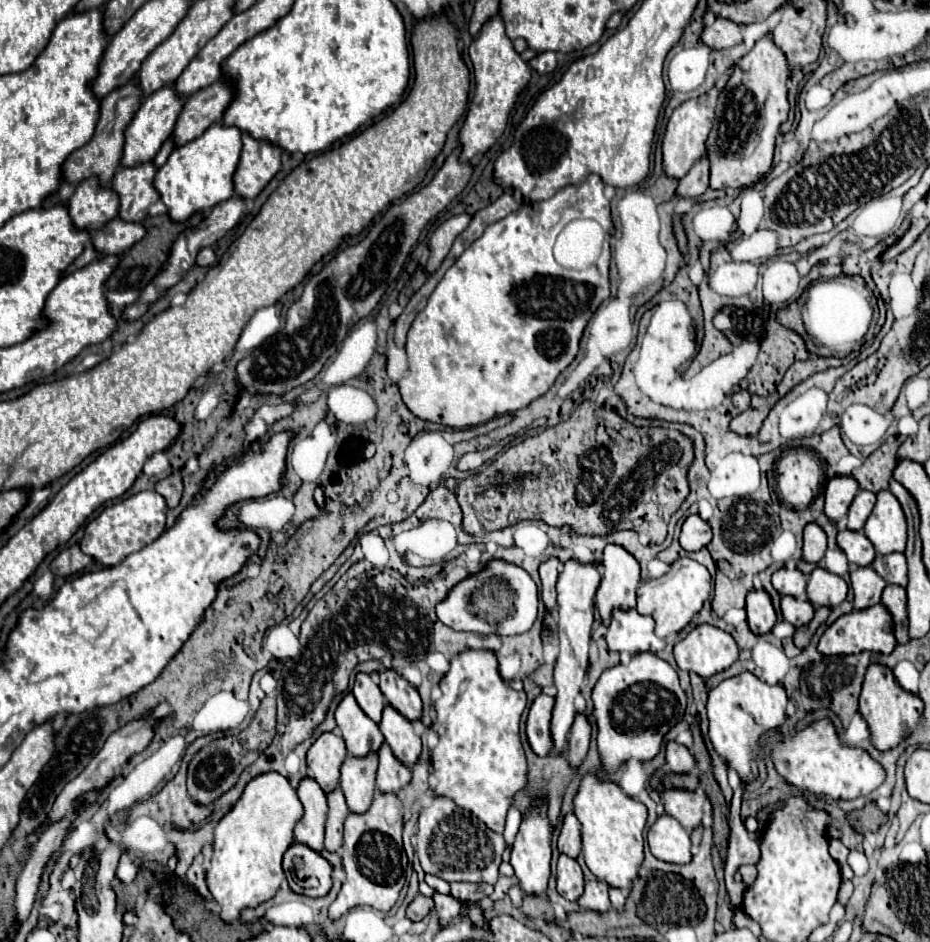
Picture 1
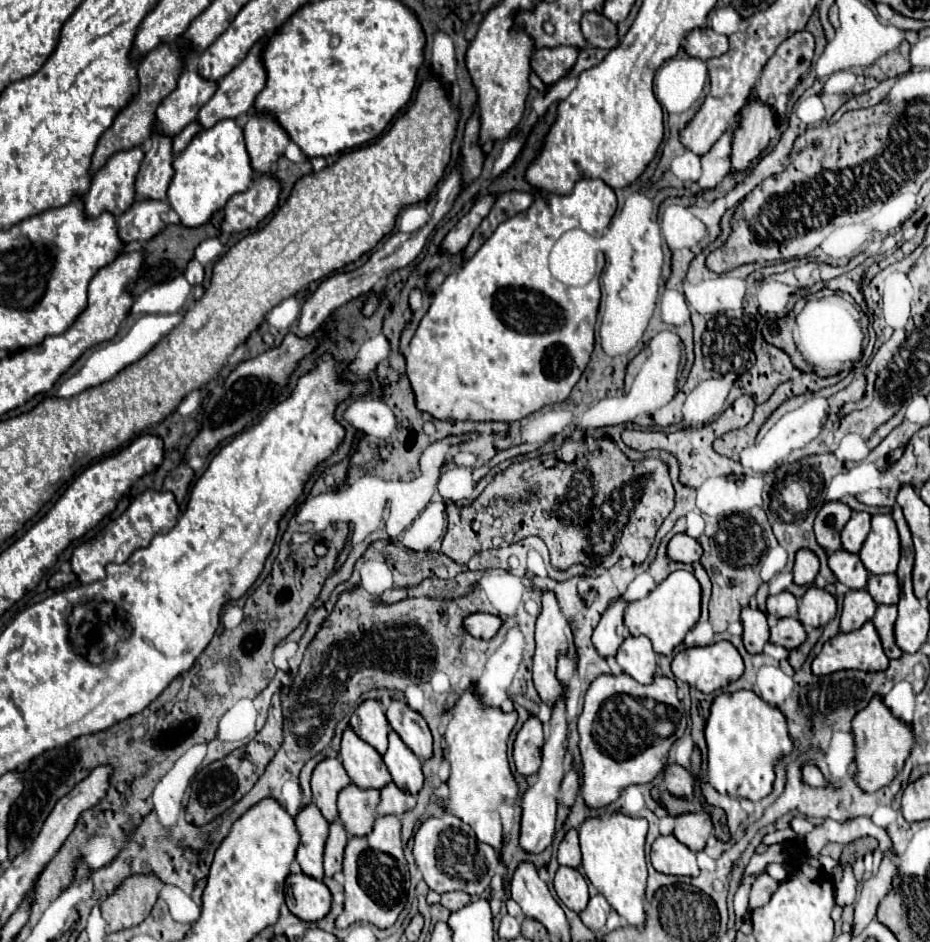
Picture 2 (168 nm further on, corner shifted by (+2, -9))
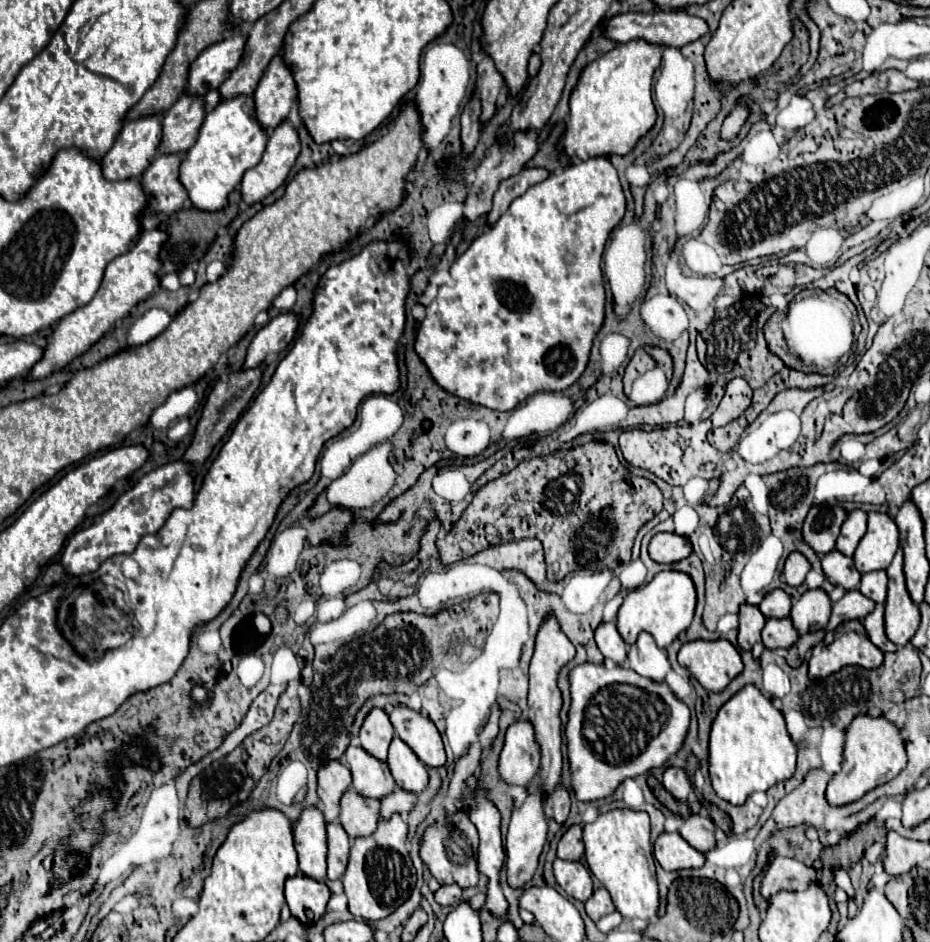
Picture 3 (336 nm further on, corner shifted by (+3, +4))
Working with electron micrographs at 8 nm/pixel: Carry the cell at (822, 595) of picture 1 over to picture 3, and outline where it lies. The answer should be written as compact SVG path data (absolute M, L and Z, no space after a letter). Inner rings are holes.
M808 589L794 601L790 617L798 633L806 633L826 627L830 619L830 609L832 603L824 589Z

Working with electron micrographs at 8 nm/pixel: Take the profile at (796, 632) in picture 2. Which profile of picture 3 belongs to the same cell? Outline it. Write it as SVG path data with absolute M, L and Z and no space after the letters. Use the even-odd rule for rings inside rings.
M788 617L784 619L768 619L764 629L762 629L762 643L768 649L778 649L778 647L792 647L798 639L796 627L792 625L792 621L788 621Z

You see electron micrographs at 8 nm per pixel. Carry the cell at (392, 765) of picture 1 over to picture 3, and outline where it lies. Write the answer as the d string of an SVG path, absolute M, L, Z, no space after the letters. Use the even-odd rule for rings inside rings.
M396 789L392 791L388 797L382 797L382 809L380 809L380 815L384 819L388 819L392 813L408 813L414 803L416 803L416 795L414 793L408 793L404 789Z

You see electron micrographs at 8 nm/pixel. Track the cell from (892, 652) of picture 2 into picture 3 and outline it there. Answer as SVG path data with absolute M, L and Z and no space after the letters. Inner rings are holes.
M878 603L874 607L874 611L868 617L864 617L862 623L864 623L866 633L868 633L868 637L874 645L878 645L884 653L886 651L896 651L896 645L892 641L888 641L888 637L884 633L884 603Z

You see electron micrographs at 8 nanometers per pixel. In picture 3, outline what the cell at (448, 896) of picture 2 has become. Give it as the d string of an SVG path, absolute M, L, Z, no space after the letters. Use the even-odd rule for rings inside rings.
M442 885L434 897L440 905L456 905L462 899L462 889L458 885Z

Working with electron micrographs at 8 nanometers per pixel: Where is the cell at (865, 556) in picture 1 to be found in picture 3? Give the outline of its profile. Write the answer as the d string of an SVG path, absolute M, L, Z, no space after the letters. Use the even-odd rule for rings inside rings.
M834 549L828 557L822 557L824 575L832 583L840 583L844 589L856 589L860 585L860 571L854 567L852 557Z

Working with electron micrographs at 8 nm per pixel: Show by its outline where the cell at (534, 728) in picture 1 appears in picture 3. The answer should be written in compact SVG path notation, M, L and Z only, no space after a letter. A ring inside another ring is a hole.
M526 719L514 721L506 731L498 771L510 785L528 785L540 769L540 747L534 725Z

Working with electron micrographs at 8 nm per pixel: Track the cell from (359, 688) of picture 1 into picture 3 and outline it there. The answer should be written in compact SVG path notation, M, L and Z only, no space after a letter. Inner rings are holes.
M378 707L370 709L370 713L366 715L366 719L360 727L360 733L358 733L360 745L376 759L386 761L386 753L388 753L392 735L394 735L394 729L392 729L388 715Z

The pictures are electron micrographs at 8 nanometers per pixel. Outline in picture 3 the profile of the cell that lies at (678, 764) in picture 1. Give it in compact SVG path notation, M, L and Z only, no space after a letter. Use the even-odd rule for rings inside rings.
M668 767L664 771L664 779L662 779L662 785L678 799L678 801L684 801L690 791L692 791L692 783L688 781L684 769L680 767Z

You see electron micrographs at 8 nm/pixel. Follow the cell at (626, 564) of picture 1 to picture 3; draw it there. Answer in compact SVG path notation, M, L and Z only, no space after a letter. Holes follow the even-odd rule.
M608 621L608 623L600 623L594 631L594 641L598 645L598 649L602 651L602 655L606 659L612 659L616 663L622 663L626 659L628 653L628 645L626 641L620 637L616 623Z

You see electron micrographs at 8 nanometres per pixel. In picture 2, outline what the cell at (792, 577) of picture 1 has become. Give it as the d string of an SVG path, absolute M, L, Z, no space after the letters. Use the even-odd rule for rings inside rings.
M781 592L777 596L767 598L767 612L775 618L789 618L797 616L797 598L789 592Z

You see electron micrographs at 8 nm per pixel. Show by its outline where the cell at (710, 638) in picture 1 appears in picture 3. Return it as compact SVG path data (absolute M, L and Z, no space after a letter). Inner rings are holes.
M728 639L688 641L678 651L678 663L708 691L722 691L744 667L738 649Z

